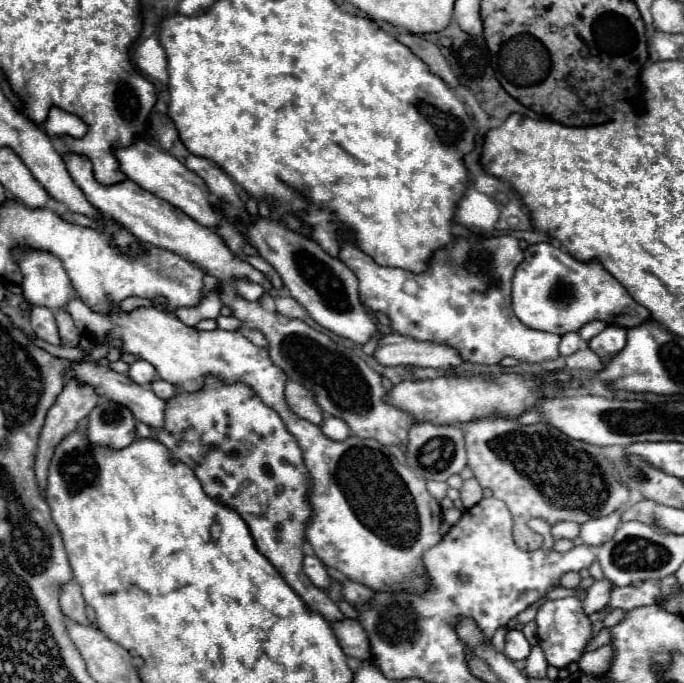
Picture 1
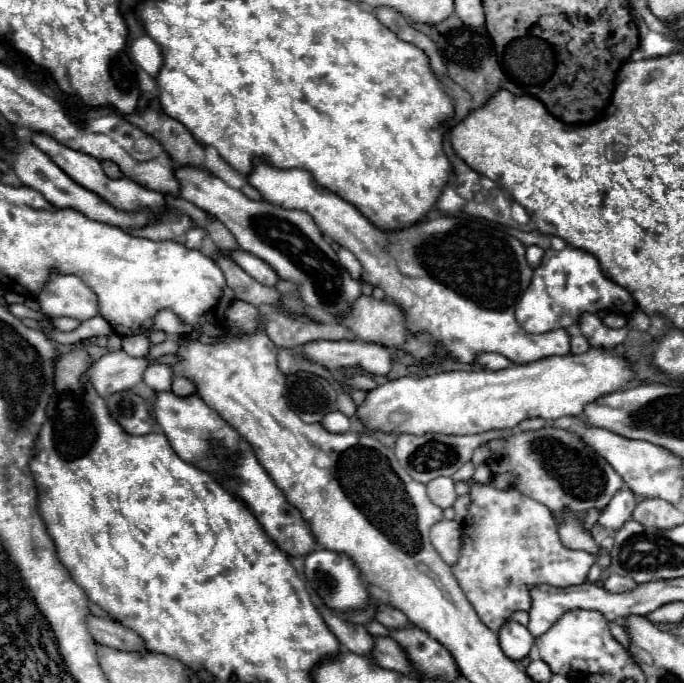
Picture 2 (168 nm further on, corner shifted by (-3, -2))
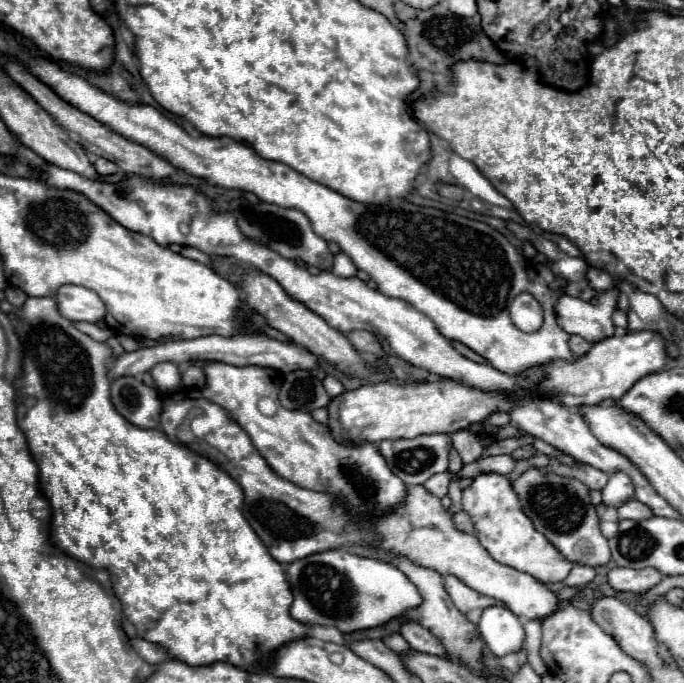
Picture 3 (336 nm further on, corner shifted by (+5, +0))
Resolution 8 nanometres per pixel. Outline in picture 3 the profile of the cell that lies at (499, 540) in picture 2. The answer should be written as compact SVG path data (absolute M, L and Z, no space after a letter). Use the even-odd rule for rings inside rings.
M482 473L474 477L472 483L462 491L462 511L472 517L476 539L498 563L524 573L536 573L536 579L542 583L560 583L572 571L574 563L564 559L562 553L558 553L558 549L534 529L530 517L524 513L520 497L504 475Z

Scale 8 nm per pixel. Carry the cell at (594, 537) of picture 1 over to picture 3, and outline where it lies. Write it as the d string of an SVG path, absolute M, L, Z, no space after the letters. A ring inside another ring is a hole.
M614 473L602 489L602 503L606 507L620 507L634 495L634 485L626 473Z

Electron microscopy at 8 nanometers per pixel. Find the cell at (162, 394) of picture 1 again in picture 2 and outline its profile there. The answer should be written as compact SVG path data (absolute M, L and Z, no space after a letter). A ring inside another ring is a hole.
M176 377L172 383L172 393L176 393L178 397L186 397L186 395L196 393L196 385L186 377Z

